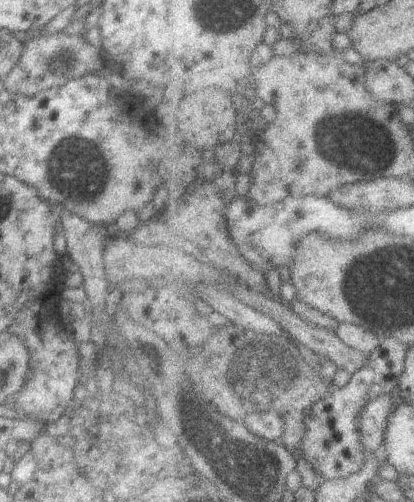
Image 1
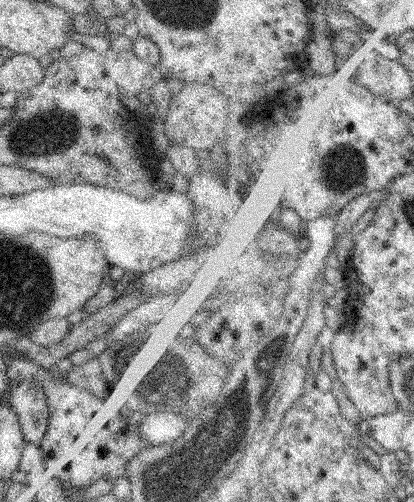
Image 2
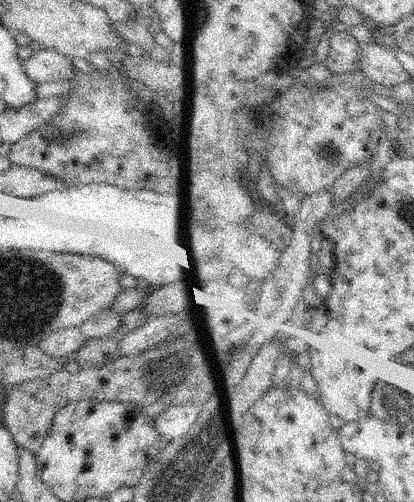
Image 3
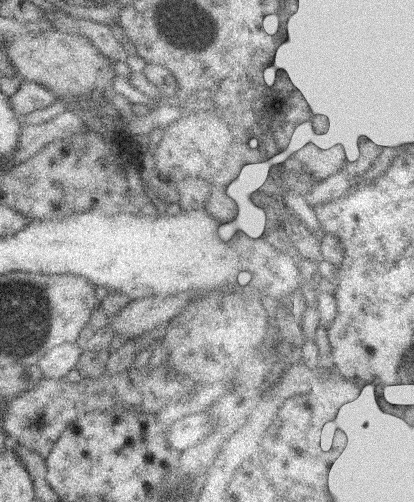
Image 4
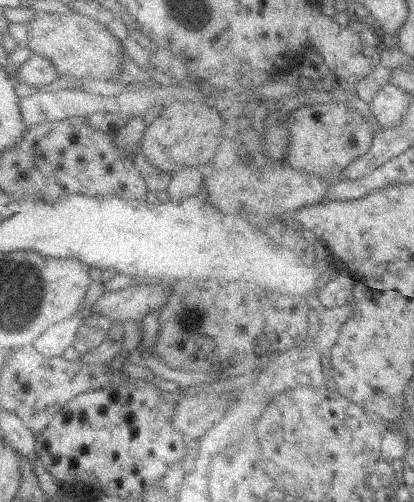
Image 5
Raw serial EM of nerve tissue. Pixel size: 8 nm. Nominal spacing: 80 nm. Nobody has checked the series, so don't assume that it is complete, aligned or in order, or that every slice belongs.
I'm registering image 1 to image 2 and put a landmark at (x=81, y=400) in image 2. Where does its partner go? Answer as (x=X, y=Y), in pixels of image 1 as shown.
(x=328, y=403)

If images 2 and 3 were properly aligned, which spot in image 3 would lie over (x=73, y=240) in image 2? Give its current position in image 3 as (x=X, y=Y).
(x=98, y=253)

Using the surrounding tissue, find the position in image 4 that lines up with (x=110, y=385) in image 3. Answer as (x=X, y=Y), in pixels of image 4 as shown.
(x=110, y=399)

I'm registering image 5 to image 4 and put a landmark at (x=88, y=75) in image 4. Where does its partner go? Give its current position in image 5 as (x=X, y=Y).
(x=87, y=53)

